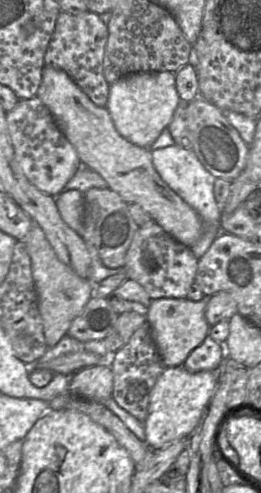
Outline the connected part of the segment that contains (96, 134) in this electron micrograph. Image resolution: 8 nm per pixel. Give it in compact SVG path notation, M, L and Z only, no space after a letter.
M45 66L37 96L75 149L80 161L97 172L127 204L138 204L178 242L192 247L200 238L203 223L198 213L178 196L156 171L152 153L134 145L116 130L106 107L96 106L63 70Z

